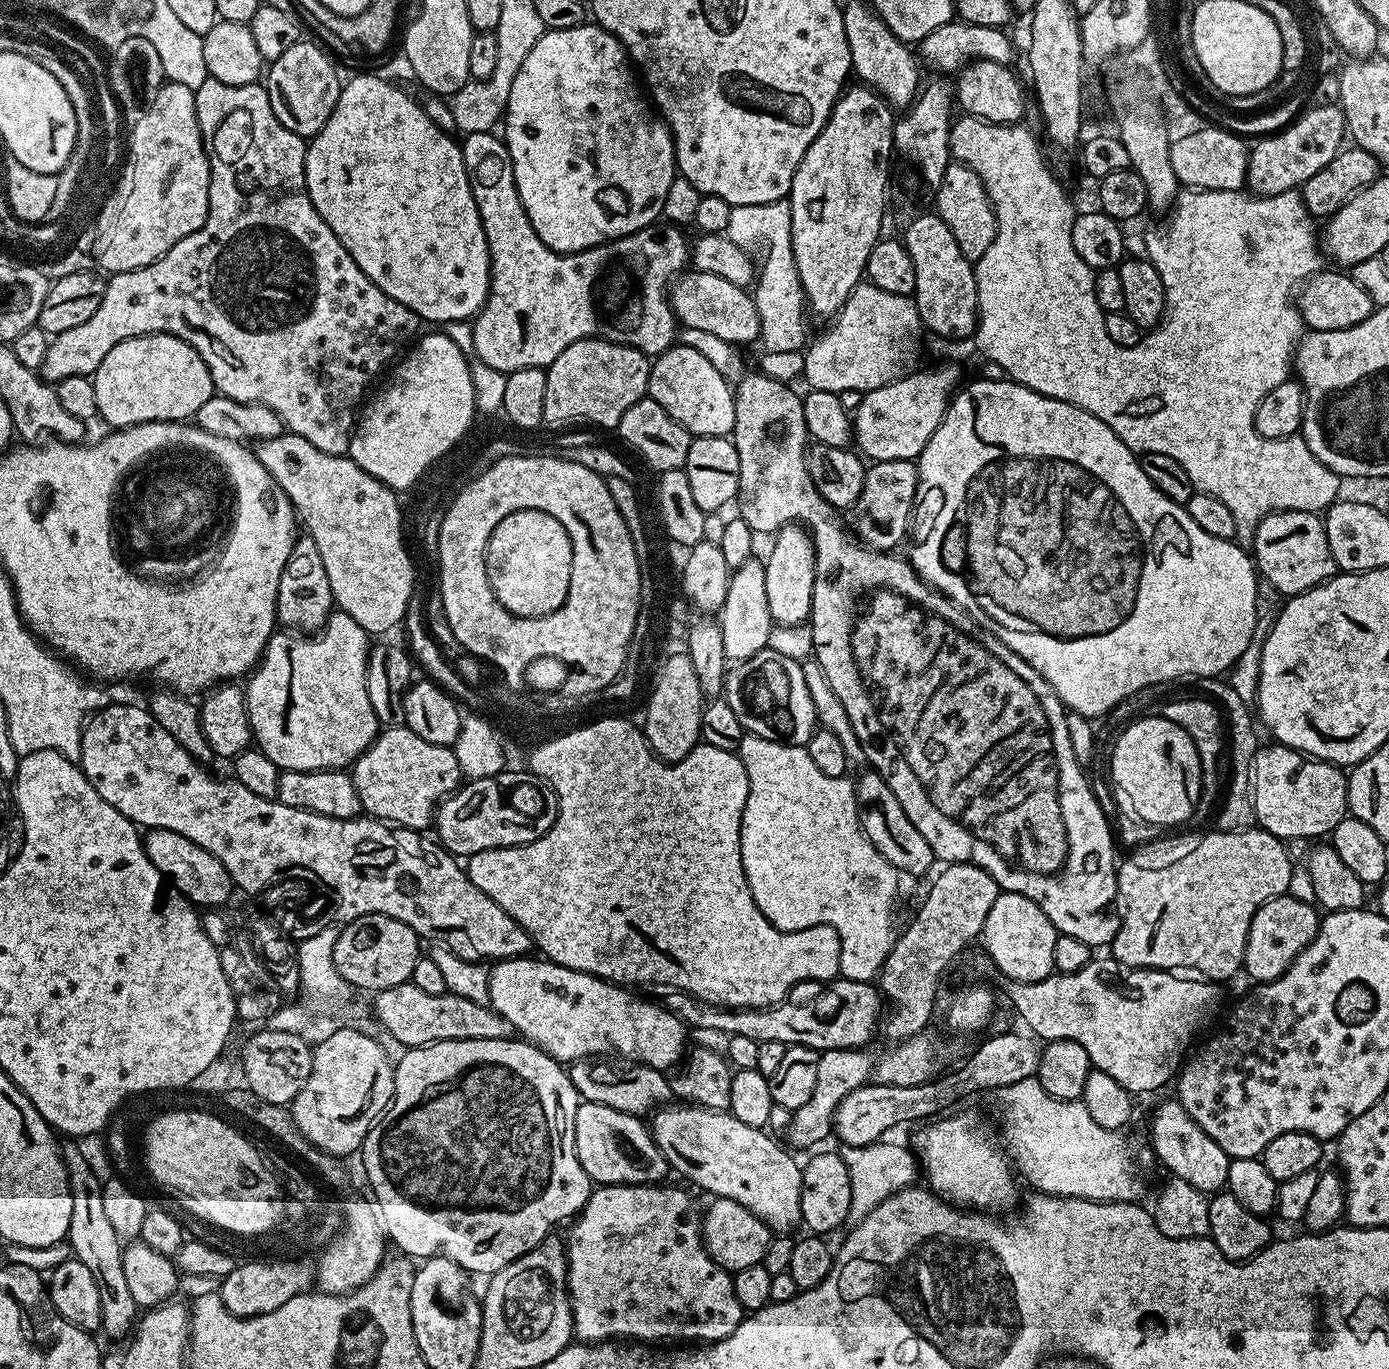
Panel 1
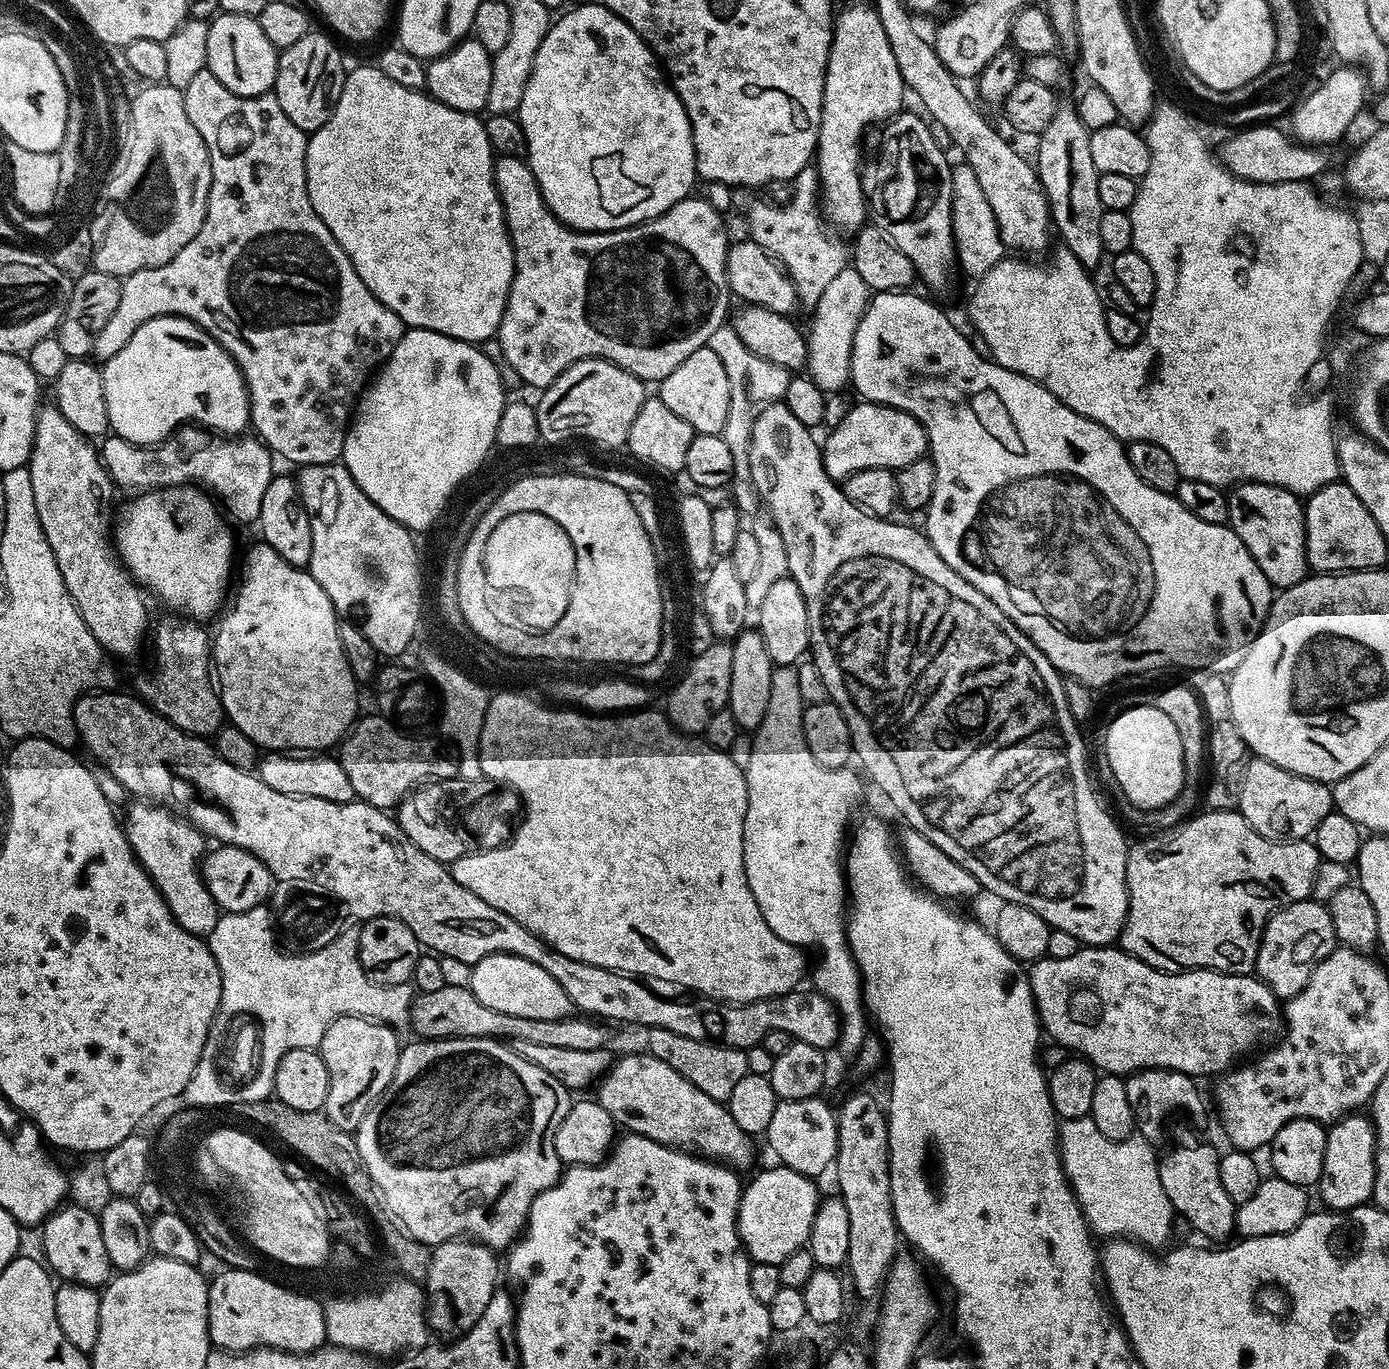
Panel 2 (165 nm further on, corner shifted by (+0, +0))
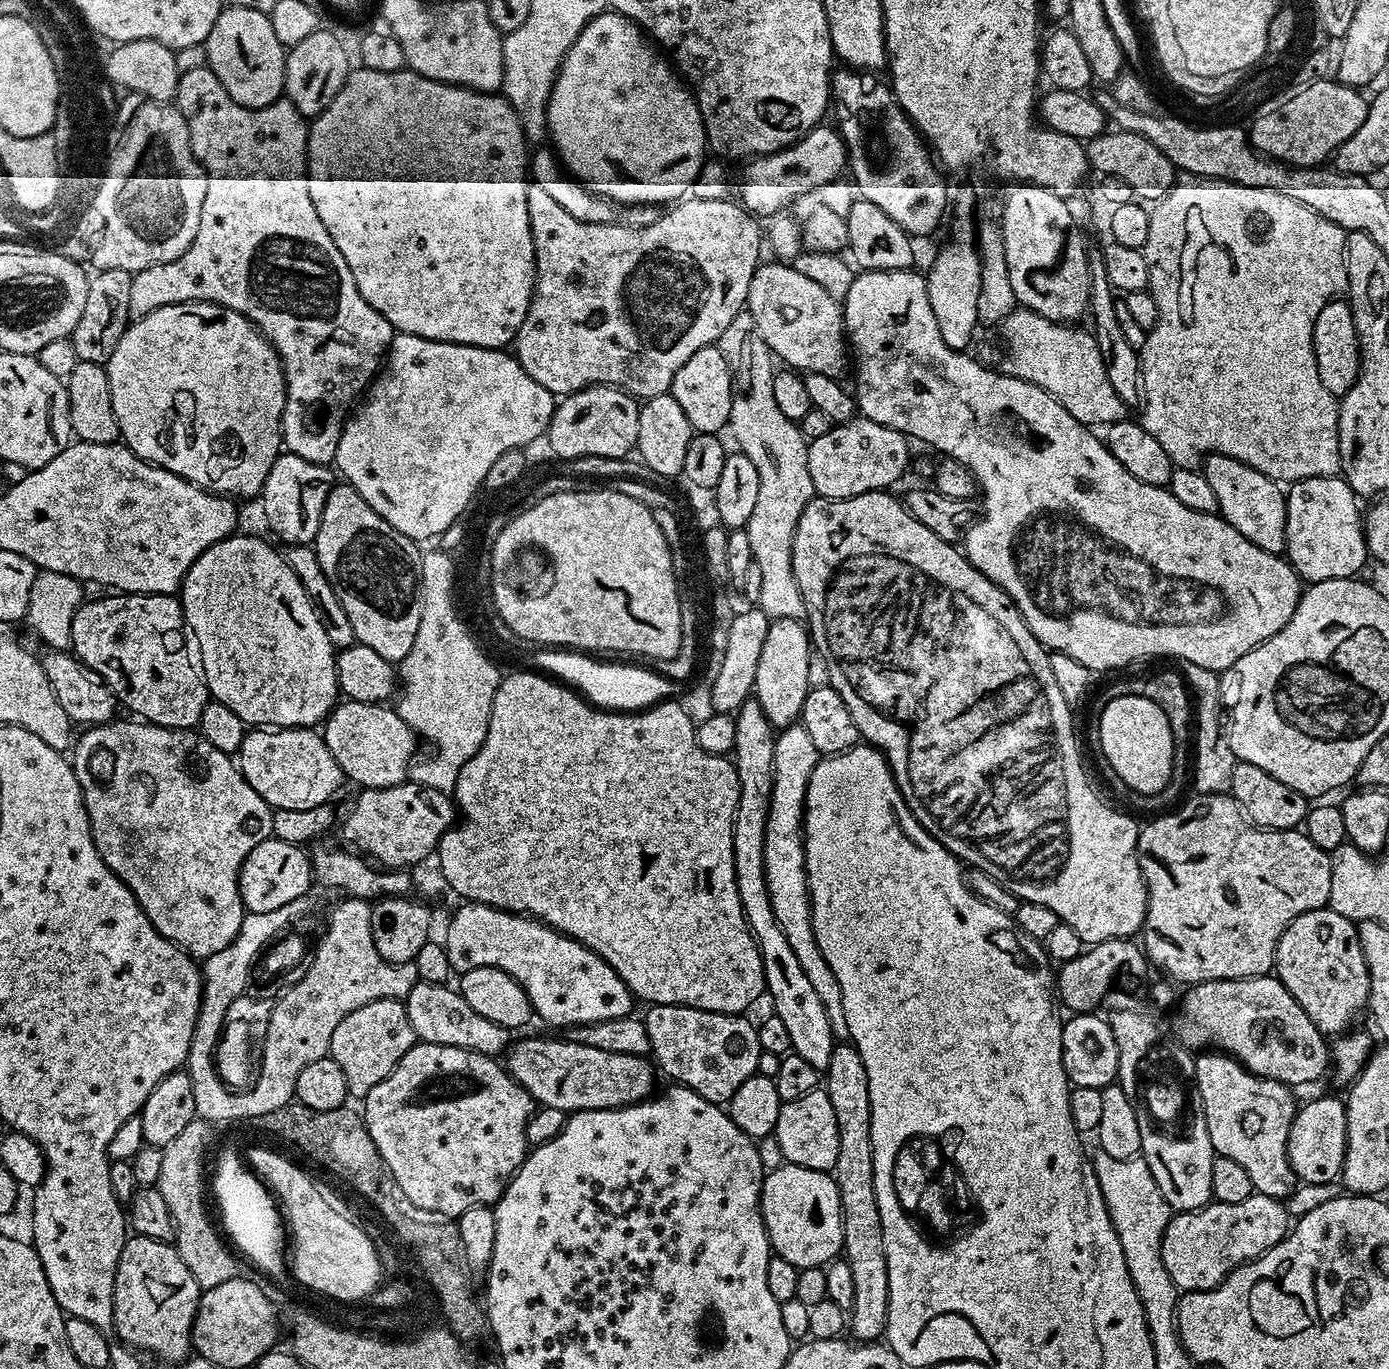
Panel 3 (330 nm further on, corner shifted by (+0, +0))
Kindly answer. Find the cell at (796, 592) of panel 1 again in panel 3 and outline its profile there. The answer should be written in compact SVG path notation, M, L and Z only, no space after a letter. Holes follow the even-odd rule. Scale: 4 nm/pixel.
M784 614L781 620L773 619L766 630L766 642L762 645L762 655L758 657L758 674L754 699L762 706L766 718L777 729L787 728L797 723L802 702L806 698L809 686L806 673L810 667L810 658L814 645L810 633L803 623L791 620Z

